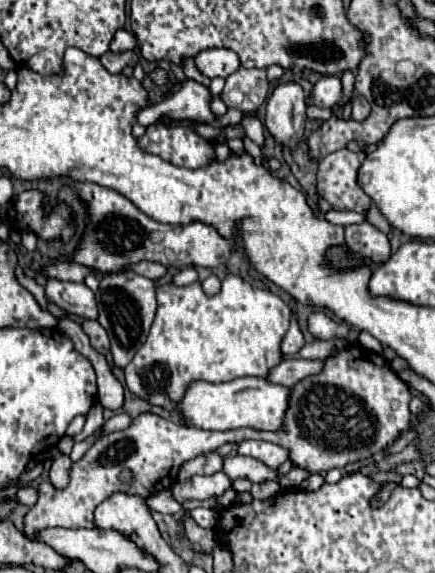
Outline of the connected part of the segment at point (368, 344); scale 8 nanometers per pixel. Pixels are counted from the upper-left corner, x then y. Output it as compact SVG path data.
M360 332L360 338L358 338L358 342L364 346L364 348L368 348L368 350L374 350L374 352L382 352L382 344L374 338L374 336L370 336L368 332Z

